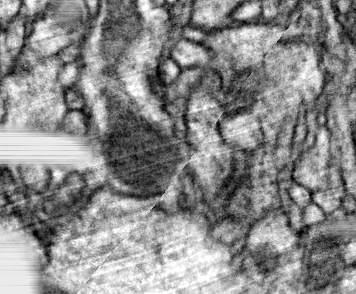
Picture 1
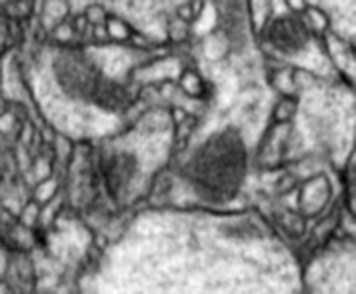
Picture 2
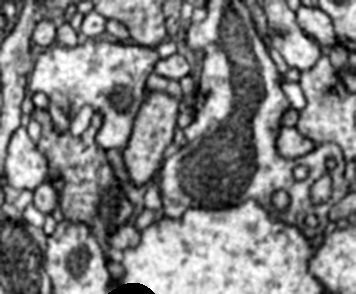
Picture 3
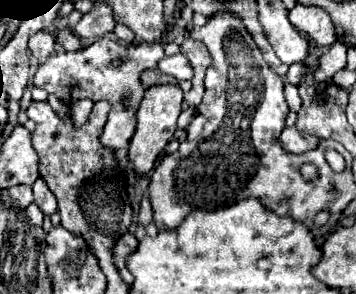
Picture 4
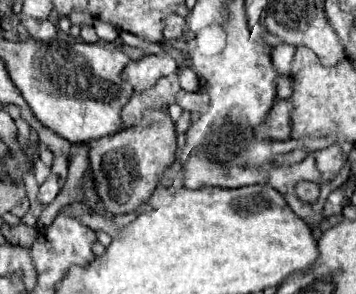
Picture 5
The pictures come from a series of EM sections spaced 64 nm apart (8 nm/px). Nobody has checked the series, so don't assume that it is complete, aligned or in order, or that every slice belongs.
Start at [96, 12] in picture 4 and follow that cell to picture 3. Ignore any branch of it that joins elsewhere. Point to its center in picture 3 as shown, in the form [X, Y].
[94, 25]

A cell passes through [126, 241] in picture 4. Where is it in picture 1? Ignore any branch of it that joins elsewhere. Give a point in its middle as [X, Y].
[227, 231]

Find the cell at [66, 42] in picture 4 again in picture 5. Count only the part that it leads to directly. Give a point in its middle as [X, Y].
[41, 29]

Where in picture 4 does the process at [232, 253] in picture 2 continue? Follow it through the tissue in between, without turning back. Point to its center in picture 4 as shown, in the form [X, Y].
[215, 274]

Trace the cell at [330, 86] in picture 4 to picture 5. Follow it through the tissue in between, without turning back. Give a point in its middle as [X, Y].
[327, 103]

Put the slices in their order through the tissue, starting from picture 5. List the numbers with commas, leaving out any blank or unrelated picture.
5, 2, 1, 3, 4

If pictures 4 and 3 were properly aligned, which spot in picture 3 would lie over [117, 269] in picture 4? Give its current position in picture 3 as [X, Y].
[119, 266]

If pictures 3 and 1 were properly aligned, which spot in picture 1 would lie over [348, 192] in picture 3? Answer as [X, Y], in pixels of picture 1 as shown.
[8, 173]

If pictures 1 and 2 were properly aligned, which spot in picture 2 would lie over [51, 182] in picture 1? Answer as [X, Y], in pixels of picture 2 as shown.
[297, 206]

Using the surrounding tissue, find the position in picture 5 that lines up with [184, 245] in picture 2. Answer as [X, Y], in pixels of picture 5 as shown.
[194, 225]

